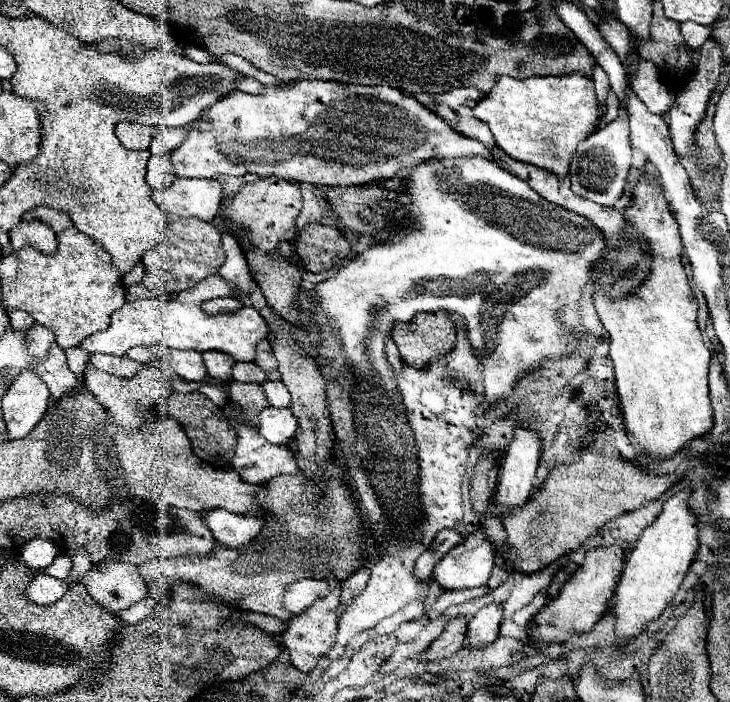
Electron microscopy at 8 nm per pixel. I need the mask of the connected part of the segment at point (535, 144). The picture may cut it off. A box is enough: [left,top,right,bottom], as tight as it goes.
[474,74,600,176]

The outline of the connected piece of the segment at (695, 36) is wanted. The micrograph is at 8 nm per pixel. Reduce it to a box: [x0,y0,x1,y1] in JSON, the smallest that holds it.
[682,22,714,50]

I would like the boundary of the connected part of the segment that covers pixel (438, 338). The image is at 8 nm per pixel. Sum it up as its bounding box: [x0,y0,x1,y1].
[392,310,456,368]

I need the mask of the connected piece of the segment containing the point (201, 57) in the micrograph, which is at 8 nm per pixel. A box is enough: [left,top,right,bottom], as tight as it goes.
[186,48,214,64]

